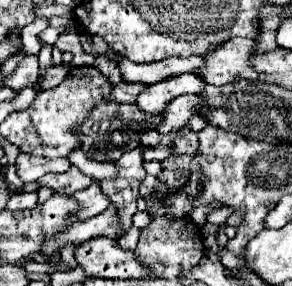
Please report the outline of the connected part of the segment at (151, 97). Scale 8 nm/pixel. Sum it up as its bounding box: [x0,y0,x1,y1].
[136,73,204,113]

